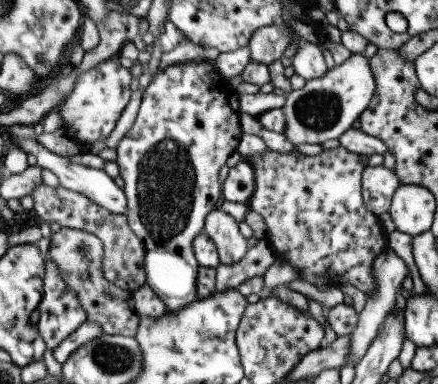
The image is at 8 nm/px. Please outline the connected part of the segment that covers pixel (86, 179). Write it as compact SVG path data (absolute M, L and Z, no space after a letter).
M17 138L18 148L26 154L32 154L36 158L36 165L41 168L47 168L57 176L59 187L83 194L89 201L101 206L105 211L114 214L124 214L125 212L125 196L122 188L109 177L103 169L90 168L81 164L71 163L67 157L59 156L44 146L41 146L37 139L31 138Z

